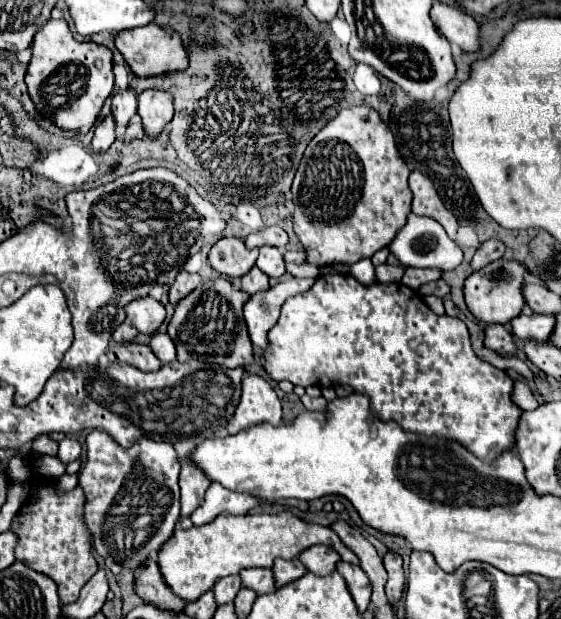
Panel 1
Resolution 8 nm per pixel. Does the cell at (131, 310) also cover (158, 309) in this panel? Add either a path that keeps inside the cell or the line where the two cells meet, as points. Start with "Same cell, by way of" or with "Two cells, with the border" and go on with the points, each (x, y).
Same cell, by way of (142, 306)

